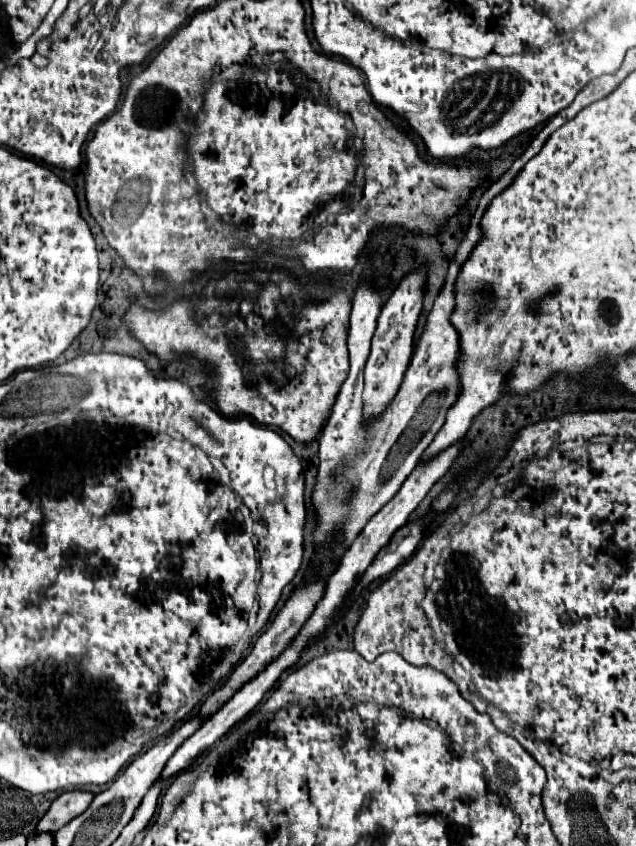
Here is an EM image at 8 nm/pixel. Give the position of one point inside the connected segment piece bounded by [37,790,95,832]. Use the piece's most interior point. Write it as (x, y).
(70, 804)

